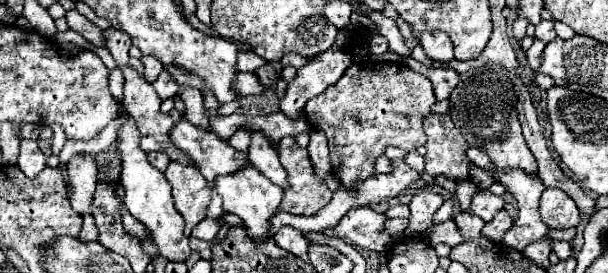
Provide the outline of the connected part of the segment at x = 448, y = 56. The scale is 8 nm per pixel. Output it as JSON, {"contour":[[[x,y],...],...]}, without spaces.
{"contour":[[[443,31],[423,33],[419,37],[419,41],[429,59],[435,59],[435,61],[451,61],[453,59],[453,43],[447,37],[447,33],[443,33]]]}

